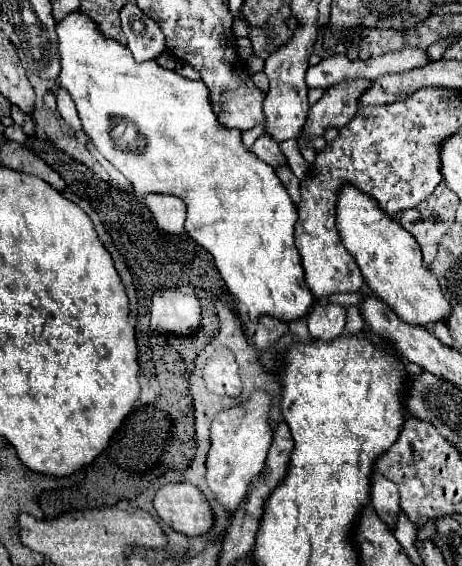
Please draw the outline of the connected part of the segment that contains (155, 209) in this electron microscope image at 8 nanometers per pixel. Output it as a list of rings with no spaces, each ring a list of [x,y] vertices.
[[[149,195],[145,205],[151,209],[157,225],[167,233],[183,233],[187,219],[187,205],[175,195]]]

